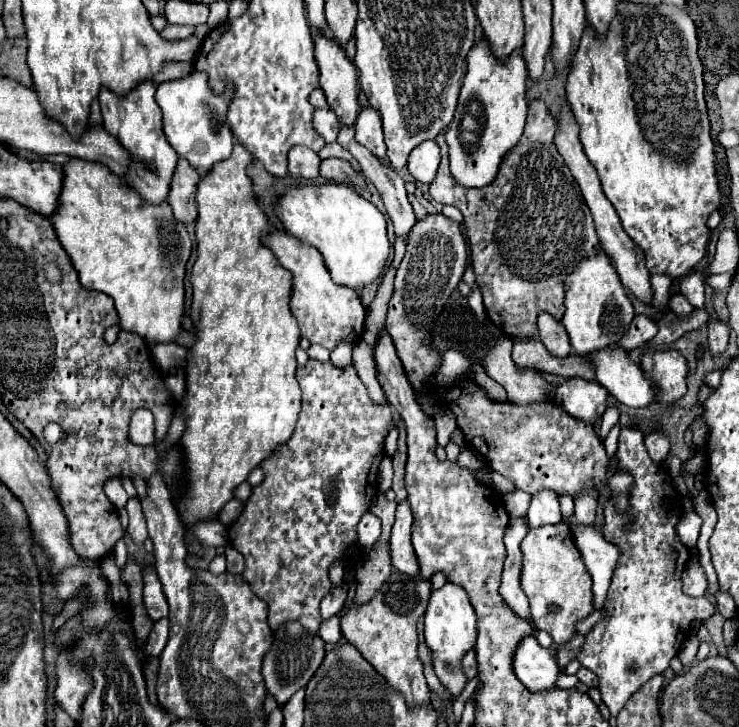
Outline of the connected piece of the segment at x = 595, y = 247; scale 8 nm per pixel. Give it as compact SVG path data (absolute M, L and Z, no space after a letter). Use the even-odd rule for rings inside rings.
M531 101L527 113L527 125L521 141L513 151L509 151L499 165L499 173L495 181L483 189L465 189L453 183L449 173L447 145L443 141L443 133L437 137L441 147L441 165L429 187L429 193L441 205L457 207L465 217L465 231L469 237L471 261L475 267L475 279L481 287L483 301L491 323L513 341L531 339L537 335L537 317L541 311L553 315L557 321L563 317L565 305L565 279L571 271L577 269L577 263L585 257L593 257L599 251L599 239L593 227L593 217L589 207L579 191L577 181L569 173L563 157L559 155L553 137L557 131L557 121L549 115L543 101Z

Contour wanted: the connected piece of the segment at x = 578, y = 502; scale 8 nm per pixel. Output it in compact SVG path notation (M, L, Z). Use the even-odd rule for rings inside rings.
M583 493L579 499L575 497L575 517L579 527L591 527L595 523L595 511L597 511L597 497L591 493Z

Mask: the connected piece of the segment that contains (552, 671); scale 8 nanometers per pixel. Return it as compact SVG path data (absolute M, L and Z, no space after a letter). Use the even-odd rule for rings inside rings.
M533 635L525 637L519 643L515 659L513 659L513 667L515 667L517 679L531 693L555 689L557 679L561 675L561 669L557 667L555 653L551 649L541 647Z

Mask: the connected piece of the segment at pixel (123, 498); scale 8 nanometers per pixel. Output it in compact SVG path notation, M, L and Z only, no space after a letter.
M109 479L109 481L105 483L105 493L109 495L109 499L111 499L111 503L113 503L113 505L115 505L117 509L121 509L121 507L125 507L125 503L127 503L127 499L129 499L119 479Z

